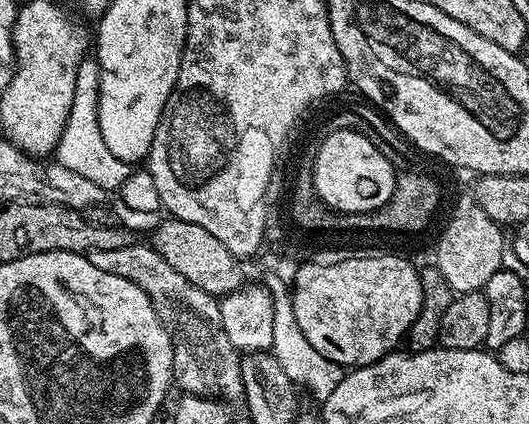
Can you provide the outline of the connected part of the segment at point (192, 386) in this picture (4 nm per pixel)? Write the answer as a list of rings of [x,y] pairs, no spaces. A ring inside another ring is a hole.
[[[150,243],[120,247],[120,251],[94,249],[88,256],[92,267],[100,267],[100,271],[108,271],[136,283],[136,287],[140,287],[140,291],[152,299],[152,307],[156,307],[160,319],[170,330],[174,348],[174,381],[182,393],[195,393],[201,397],[217,395],[227,403],[243,400],[240,375],[242,362],[238,351],[234,350],[224,335],[224,323],[218,310],[219,298],[188,283],[180,271],[164,263],[164,259]]]

